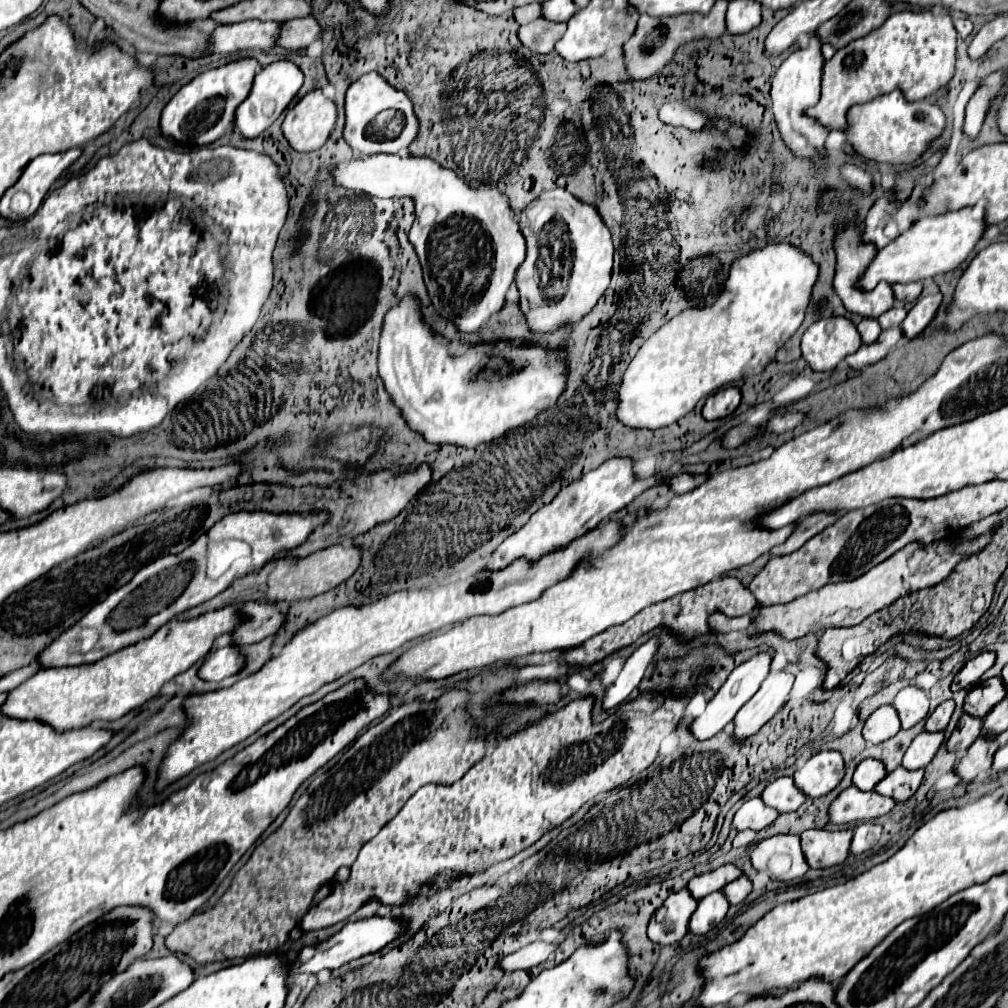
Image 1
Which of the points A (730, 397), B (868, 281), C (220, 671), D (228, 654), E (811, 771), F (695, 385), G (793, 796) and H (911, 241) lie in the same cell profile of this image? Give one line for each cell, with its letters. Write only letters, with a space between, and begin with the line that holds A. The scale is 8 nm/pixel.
A
B H
C D
E
F
G

